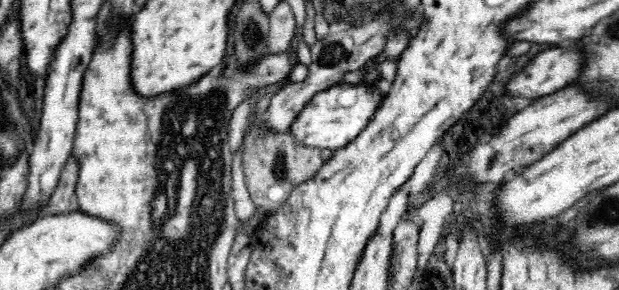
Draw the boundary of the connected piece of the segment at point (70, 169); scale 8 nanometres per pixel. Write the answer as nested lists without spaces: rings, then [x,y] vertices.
[[[71,154],[63,167],[59,182],[48,200],[50,214],[61,214],[73,212],[79,209],[78,198],[76,197],[76,184],[79,178],[79,161]]]

